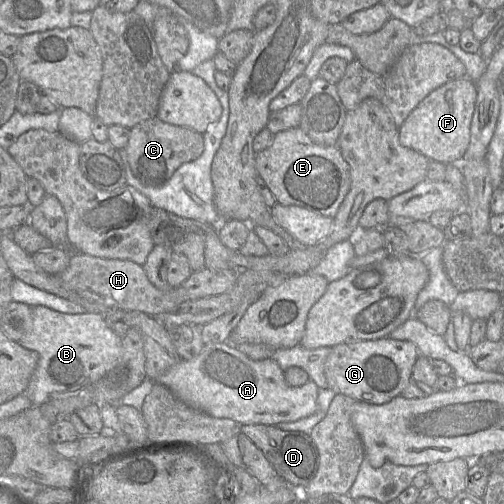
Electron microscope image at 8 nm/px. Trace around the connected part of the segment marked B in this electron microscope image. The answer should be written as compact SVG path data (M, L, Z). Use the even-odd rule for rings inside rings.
M45 306L32 307L30 329L18 343L39 355L24 392L32 405L70 396L92 386L122 355L122 338L107 326L102 314L65 314Z

